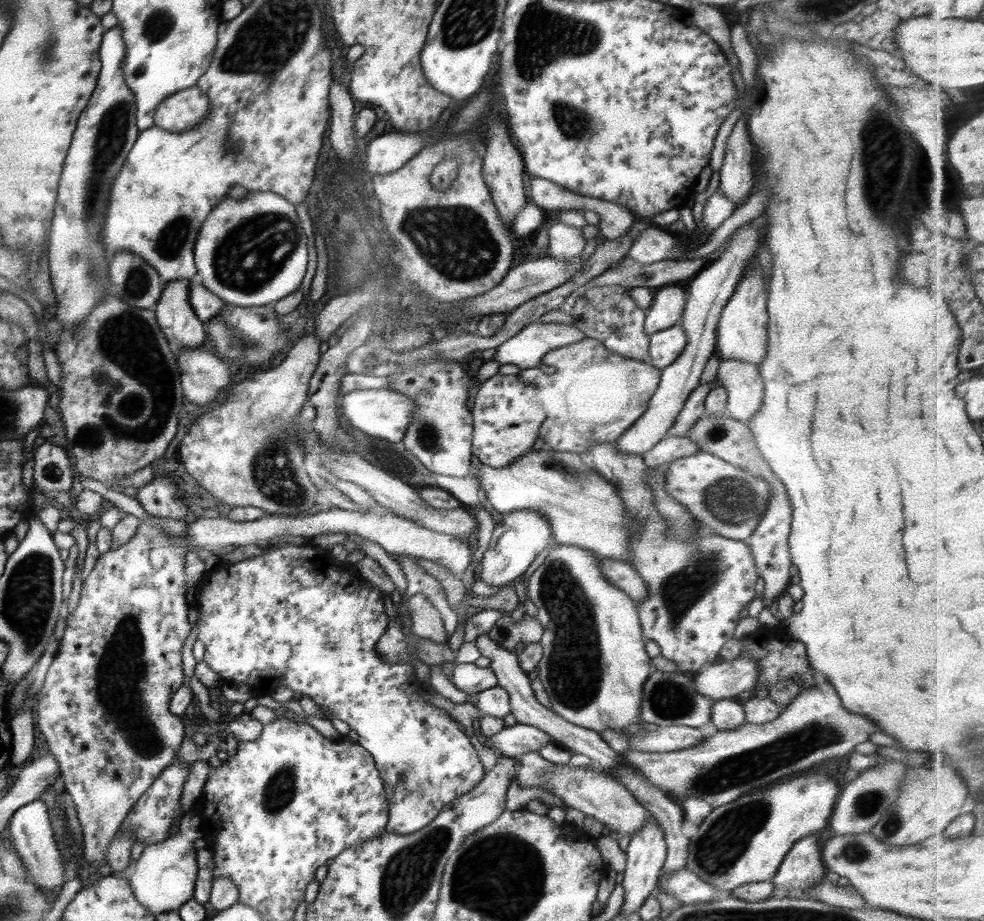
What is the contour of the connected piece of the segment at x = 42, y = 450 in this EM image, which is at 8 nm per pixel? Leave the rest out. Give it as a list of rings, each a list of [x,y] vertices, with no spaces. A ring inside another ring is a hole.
[[[39,441],[34,450],[34,483],[42,488],[43,492],[66,492],[72,487],[73,475],[72,468],[70,467],[70,459],[65,452],[64,448],[56,446],[56,444],[49,443],[48,441]]]

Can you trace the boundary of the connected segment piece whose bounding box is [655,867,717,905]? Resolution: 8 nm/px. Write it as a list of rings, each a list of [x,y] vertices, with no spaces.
[[[686,867],[664,875],[657,883],[657,890],[663,890],[677,898],[683,905],[712,901],[715,886],[704,882]]]

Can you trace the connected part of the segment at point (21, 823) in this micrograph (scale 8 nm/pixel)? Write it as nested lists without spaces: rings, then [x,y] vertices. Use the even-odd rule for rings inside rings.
[[[37,799],[18,807],[10,817],[7,826],[10,828],[12,848],[21,859],[27,876],[33,882],[33,886],[46,893],[48,898],[56,898],[63,884],[68,881],[64,879],[63,856],[58,850],[53,837],[46,804]]]

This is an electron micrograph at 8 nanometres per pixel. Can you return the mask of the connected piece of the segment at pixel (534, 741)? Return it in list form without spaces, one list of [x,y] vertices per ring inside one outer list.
[[[521,723],[505,726],[501,732],[494,734],[488,740],[488,744],[495,749],[495,752],[513,758],[518,758],[525,752],[537,751],[550,743],[554,743],[550,735],[534,726]]]

